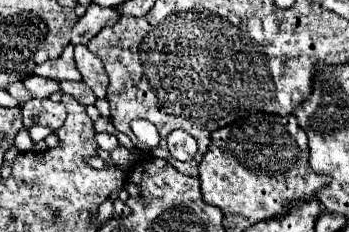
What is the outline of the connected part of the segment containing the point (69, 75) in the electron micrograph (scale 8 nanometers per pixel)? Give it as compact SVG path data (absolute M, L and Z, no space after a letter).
M68 45L58 59L38 65L34 73L42 75L46 79L54 79L58 83L68 81L68 79L70 81L80 81L80 73L78 73L78 69L74 65L74 57L72 57L72 45Z

